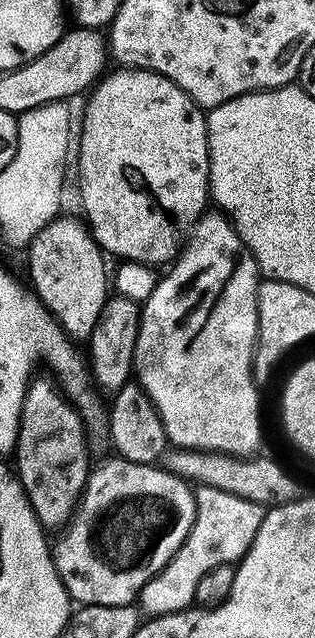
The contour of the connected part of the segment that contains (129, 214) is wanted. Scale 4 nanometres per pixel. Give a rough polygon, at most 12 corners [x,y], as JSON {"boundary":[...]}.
{"boundary":[[109,70],[80,127],[82,215],[168,265],[210,203],[208,121]]}

